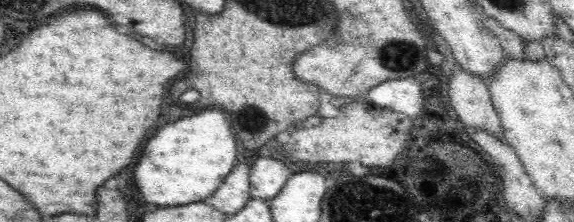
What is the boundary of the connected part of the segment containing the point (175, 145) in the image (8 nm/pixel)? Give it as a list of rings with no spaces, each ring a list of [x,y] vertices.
[[[220,110],[180,118],[160,128],[158,136],[146,146],[144,156],[134,168],[134,182],[144,200],[154,206],[180,206],[204,201],[219,186],[236,162],[236,138]]]

